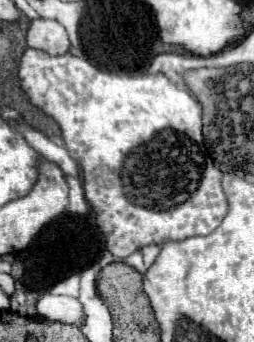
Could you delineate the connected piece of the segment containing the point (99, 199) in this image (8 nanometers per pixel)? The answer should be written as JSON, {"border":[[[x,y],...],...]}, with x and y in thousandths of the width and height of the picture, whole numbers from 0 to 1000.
{"border":[[[102,143],[102,155],[87,161],[79,178],[79,249],[94,260],[94,272],[110,278],[118,301],[157,313],[181,336],[213,342],[213,354],[236,365],[244,383],[244,406],[260,418],[260,436],[276,447],[276,459],[291,459],[291,471],[323,488],[323,535],[331,535],[331,564],[339,564],[339,588],[354,594],[370,629],[378,629],[378,658],[402,675],[409,699],[417,699],[417,722],[441,746],[457,746],[465,757],[496,757],[504,746],[551,734],[575,716],[646,716],[654,705],[724,705],[732,693],[772,693],[772,687],[827,687],[890,635],[898,623],[898,588],[890,570],[874,558],[874,500],[843,482],[835,459],[819,453],[811,430],[803,430],[803,401],[795,401],[795,307],[780,307],[780,289],[701,254],[693,243],[677,243],[646,213],[567,213],[567,219],[528,219],[531,213],[425,213],[425,208],[394,208],[386,196],[370,196],[362,184],[346,184],[339,173],[291,167],[276,155],[236,161],[236,167],[205,167],[173,149],[150,143]]]}

